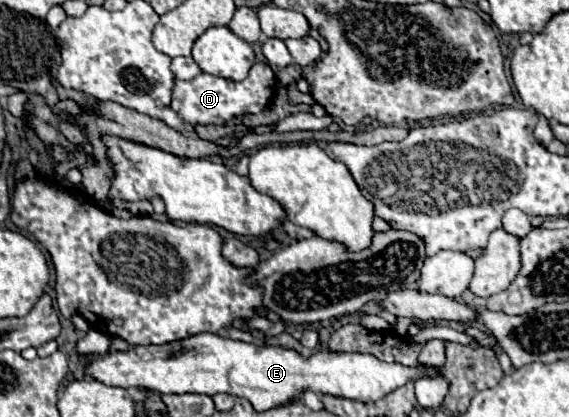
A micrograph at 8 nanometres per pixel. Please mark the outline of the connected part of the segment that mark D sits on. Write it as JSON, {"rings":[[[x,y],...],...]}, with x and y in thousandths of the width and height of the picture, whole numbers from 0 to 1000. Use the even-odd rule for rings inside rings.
{"rings":[[[448,151],[438,180],[420,199],[353,175],[346,180],[346,189],[336,189],[336,194],[308,189],[304,237],[297,257],[336,300],[395,300],[409,281],[459,271],[476,242],[483,209],[487,209],[487,189],[480,165],[469,151]]]}

